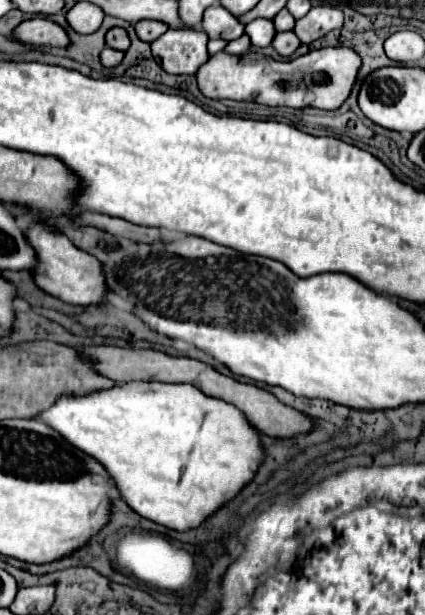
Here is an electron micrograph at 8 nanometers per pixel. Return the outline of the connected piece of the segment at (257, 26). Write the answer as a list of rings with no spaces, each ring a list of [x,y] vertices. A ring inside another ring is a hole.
[[[255,19],[245,25],[245,33],[249,35],[255,47],[267,47],[275,37],[275,27],[273,27],[273,21],[269,19]]]

